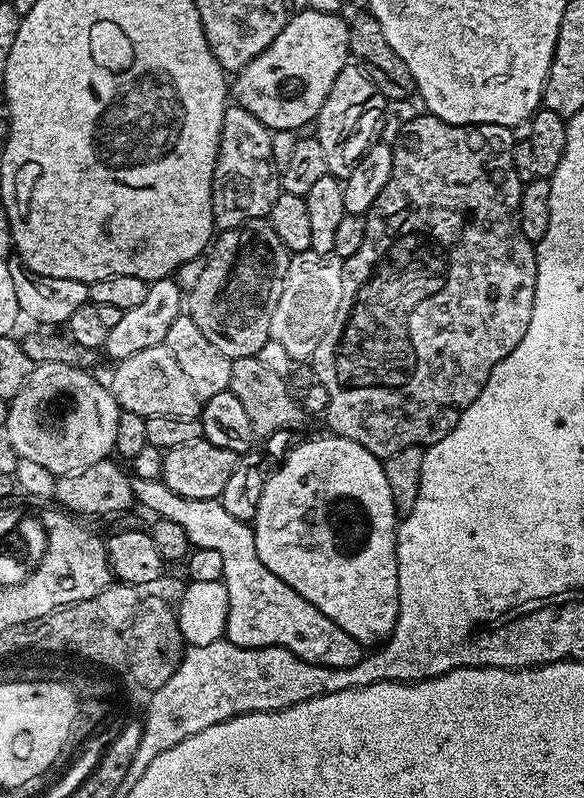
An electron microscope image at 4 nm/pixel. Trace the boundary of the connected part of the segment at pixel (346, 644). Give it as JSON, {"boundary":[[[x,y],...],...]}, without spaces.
{"boundary":[[[163,479],[132,480],[132,494],[137,505],[149,508],[153,517],[173,520],[186,530],[192,548],[218,550],[222,554],[222,574],[226,594],[230,594],[230,610],[226,618],[224,636],[234,646],[243,648],[269,648],[278,646],[290,650],[307,664],[318,664],[321,668],[353,668],[365,659],[365,645],[360,644],[342,626],[330,622],[318,606],[306,602],[302,594],[295,592],[278,574],[266,570],[254,542],[251,523],[234,518],[226,511],[219,499],[187,500],[182,494],[174,494],[164,485]]]}

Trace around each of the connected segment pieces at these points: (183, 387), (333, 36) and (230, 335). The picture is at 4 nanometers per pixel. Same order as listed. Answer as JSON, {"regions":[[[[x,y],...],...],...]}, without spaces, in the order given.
{"regions":[[[[163,343],[141,350],[139,354],[130,354],[130,358],[119,361],[112,372],[110,387],[112,396],[125,412],[133,412],[145,418],[186,418],[197,419],[202,401],[194,382],[178,366],[178,358],[170,354]]],[[[305,10],[295,13],[284,25],[278,38],[274,38],[274,42],[270,42],[270,46],[262,50],[262,54],[258,54],[235,73],[230,84],[235,103],[250,110],[254,118],[273,130],[300,130],[303,124],[311,125],[322,110],[322,102],[326,102],[326,94],[330,94],[330,86],[334,86],[334,78],[338,78],[346,63],[346,24],[345,21],[336,19],[340,18],[334,12]]],[[[267,219],[251,220],[237,228],[223,229],[207,253],[199,281],[186,292],[187,315],[198,325],[198,330],[202,330],[202,334],[206,334],[206,338],[210,338],[210,342],[222,350],[222,354],[233,360],[256,356],[270,338],[270,317],[274,314],[274,306],[278,306],[278,298],[282,298],[282,282],[286,278],[289,259],[288,249],[282,246]]]]}

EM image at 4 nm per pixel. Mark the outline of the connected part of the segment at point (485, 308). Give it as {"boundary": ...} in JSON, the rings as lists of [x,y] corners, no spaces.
{"boundary":[[[418,114],[413,120],[405,122],[401,128],[400,136],[392,144],[390,182],[386,182],[386,186],[382,186],[382,194],[378,194],[374,206],[366,214],[366,238],[362,238],[362,246],[358,246],[358,254],[354,254],[344,260],[342,302],[338,306],[338,314],[334,318],[330,330],[326,330],[322,342],[318,342],[314,354],[310,357],[310,365],[312,364],[313,370],[316,371],[315,379],[322,386],[326,386],[326,394],[330,394],[330,406],[326,413],[326,421],[328,420],[329,426],[332,427],[329,429],[335,435],[345,436],[354,442],[358,442],[358,446],[370,450],[370,454],[387,458],[398,454],[398,450],[427,446],[447,436],[448,431],[456,427],[460,415],[474,402],[474,398],[478,398],[482,394],[482,390],[486,386],[486,382],[490,378],[494,366],[498,366],[498,362],[502,362],[502,358],[506,358],[506,354],[513,352],[514,346],[518,346],[518,342],[522,342],[522,334],[526,334],[526,326],[530,326],[530,314],[534,310],[534,302],[536,301],[534,298],[534,286],[536,285],[536,249],[533,241],[528,240],[526,234],[522,234],[522,230],[520,229],[520,189],[522,183],[515,172],[515,164],[512,161],[513,143],[512,130],[510,128],[503,128],[497,124],[451,124],[450,122],[442,122],[437,116],[431,114]]]}

